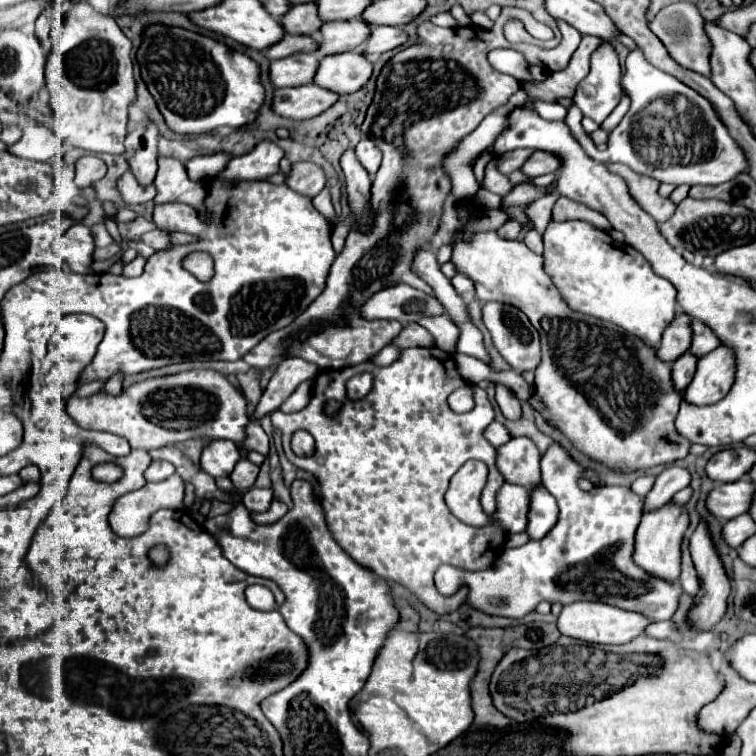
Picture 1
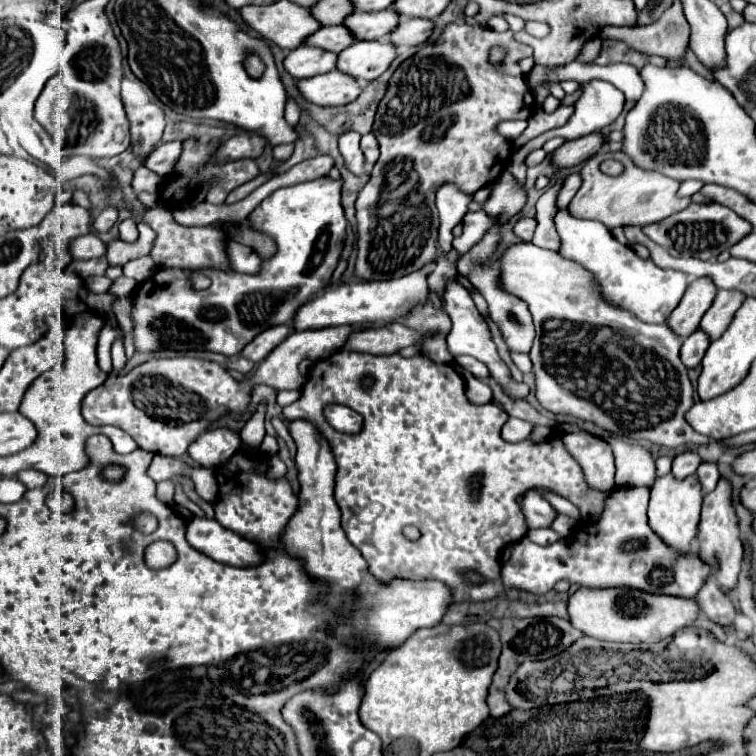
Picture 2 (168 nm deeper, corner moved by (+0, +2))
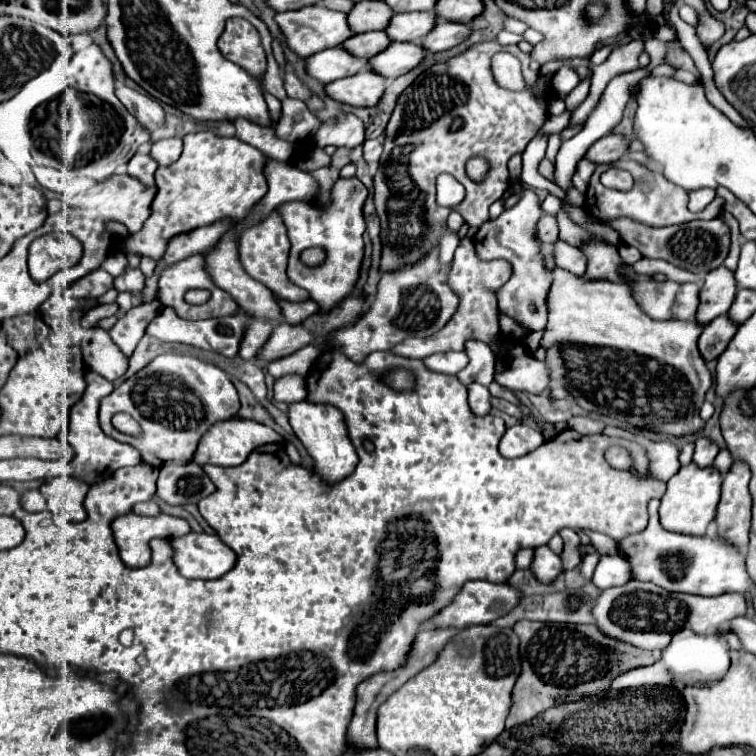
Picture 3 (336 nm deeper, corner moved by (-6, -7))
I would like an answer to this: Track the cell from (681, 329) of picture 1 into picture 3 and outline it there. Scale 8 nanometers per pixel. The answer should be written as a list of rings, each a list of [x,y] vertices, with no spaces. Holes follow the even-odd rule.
[[[726,267],[714,269],[710,275],[706,275],[704,287],[700,289],[700,305],[694,315],[694,321],[700,325],[708,325],[718,315],[726,315],[736,295],[734,285],[734,273]]]

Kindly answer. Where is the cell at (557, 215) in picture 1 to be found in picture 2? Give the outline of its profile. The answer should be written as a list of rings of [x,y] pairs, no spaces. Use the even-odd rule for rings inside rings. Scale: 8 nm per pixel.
[[[598,152],[590,160],[584,162],[582,166],[582,186],[572,198],[568,210],[576,218],[588,218],[588,220],[598,220],[606,228],[616,228],[616,226],[646,226],[654,224],[658,220],[664,220],[684,208],[692,202],[690,198],[678,198],[678,180],[672,180],[660,172],[648,172],[644,168],[636,168],[632,160],[624,152]],[[606,158],[620,160],[624,164],[624,172],[620,176],[606,176],[600,172],[600,162]],[[646,218],[646,220],[638,220]]]

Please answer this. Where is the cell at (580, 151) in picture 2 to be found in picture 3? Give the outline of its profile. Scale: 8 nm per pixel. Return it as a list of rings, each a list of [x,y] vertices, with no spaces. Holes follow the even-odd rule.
[[[610,133],[602,139],[598,139],[588,151],[586,151],[586,159],[594,161],[594,163],[614,163],[618,161],[624,153],[626,153],[628,141],[622,135]]]

